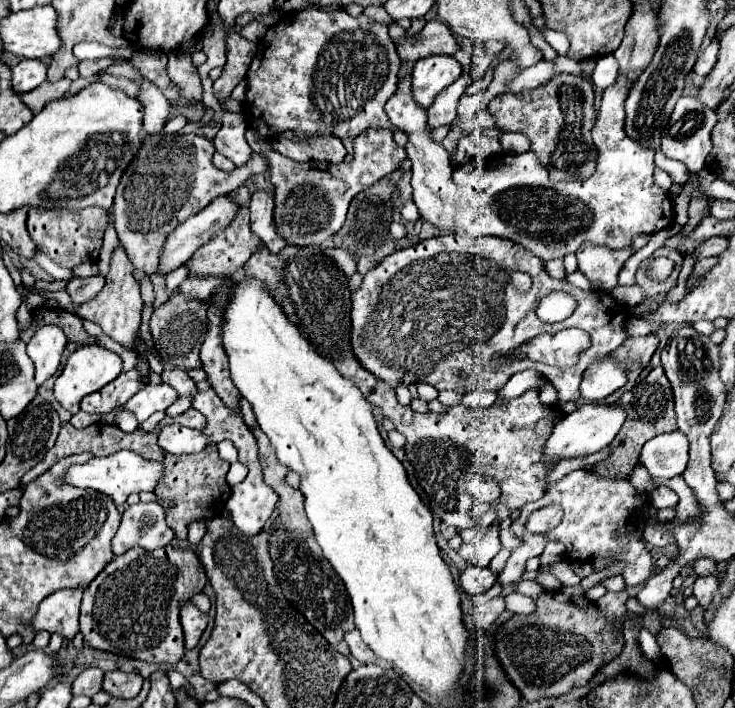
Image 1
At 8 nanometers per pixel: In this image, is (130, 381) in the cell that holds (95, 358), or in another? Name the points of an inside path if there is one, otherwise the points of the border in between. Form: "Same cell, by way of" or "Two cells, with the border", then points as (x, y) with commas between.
Two cells, with the border (80, 409), (81, 400), (85, 396), (101, 391), (101, 388), (110, 384), (123, 372)

